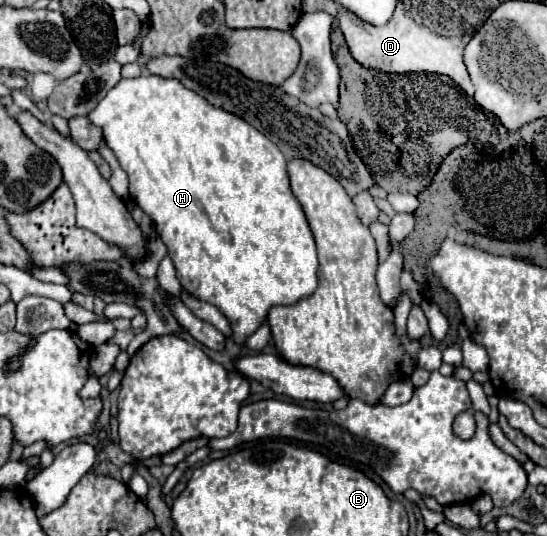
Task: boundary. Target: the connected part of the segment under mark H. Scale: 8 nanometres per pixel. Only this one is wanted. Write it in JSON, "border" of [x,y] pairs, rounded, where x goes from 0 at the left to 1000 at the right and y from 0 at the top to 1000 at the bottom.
{"border":[[[260,138],[252,146],[223,146],[208,164],[197,168],[197,175],[179,190],[179,198],[161,213],[161,220],[186,239],[194,269],[208,280],[223,317],[234,325],[238,336],[238,366],[245,377],[278,407],[282,425],[296,451],[307,459],[307,478],[314,481],[322,496],[322,515],[336,541],[351,545],[358,556],[391,567],[402,575],[402,582],[420,597],[424,616],[428,616],[428,634],[435,642],[446,642],[446,634],[468,619],[468,612],[483,601],[486,582],[505,571],[505,567],[537,567],[548,556],[567,552],[578,541],[581,519],[581,481],[578,481],[578,455],[570,444],[570,433],[563,425],[559,403],[537,369],[530,343],[527,343],[527,325],[523,325],[523,299],[516,284],[505,276],[497,261],[490,261],[483,250],[475,250],[461,231],[453,231],[446,220],[413,209],[410,201],[388,198],[380,187],[373,187],[366,175],[355,168],[340,164],[325,146],[300,146],[289,138]]]}

